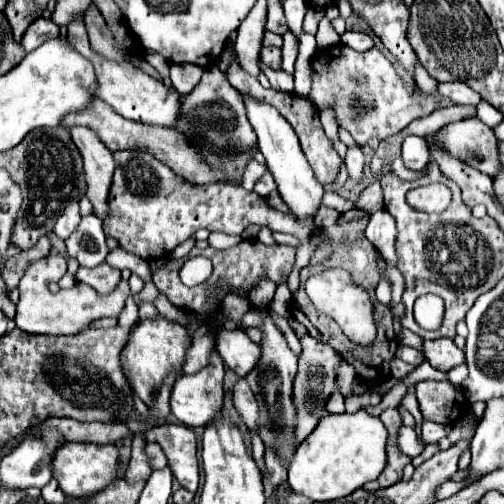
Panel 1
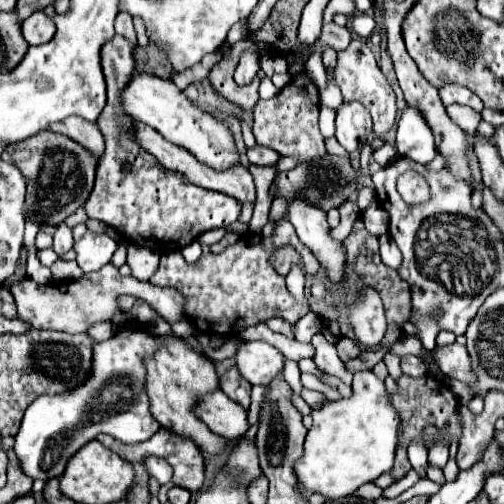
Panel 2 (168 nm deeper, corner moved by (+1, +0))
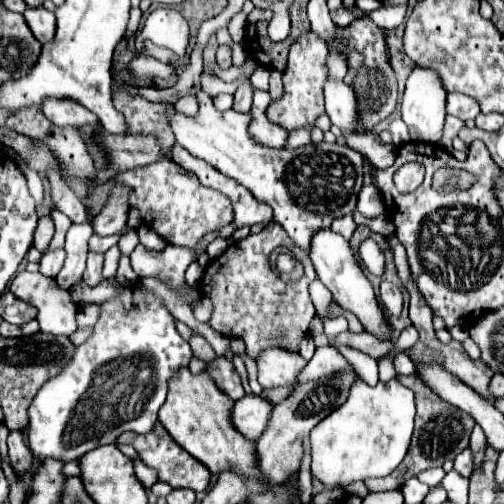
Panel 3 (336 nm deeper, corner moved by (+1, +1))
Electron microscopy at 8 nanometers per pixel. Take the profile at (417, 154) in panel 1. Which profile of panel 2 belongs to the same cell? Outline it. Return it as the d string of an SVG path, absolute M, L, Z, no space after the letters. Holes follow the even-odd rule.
M405 107L397 123L397 149L403 157L409 157L417 163L429 163L439 153L435 147L433 131L427 127L423 115L417 107Z

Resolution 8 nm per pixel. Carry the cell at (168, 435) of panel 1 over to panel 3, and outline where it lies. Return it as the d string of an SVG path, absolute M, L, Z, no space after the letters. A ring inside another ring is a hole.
M157 422L155 424L155 430L151 430L151 434L147 436L139 436L139 434L121 434L117 438L117 444L129 444L137 450L137 454L141 456L141 460L155 468L159 472L159 480L167 482L171 488L191 488L195 492L205 492L207 486L209 486L209 480L211 480L211 472L207 470L207 466L203 466L197 458L193 458L189 452L185 452L171 436L169 432Z

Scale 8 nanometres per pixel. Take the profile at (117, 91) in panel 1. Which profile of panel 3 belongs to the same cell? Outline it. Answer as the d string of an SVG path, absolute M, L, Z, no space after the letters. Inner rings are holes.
M199 92L197 116L185 116L171 104L167 106L167 122L175 134L177 144L187 148L195 158L209 162L221 174L249 188L255 198L261 198L261 202L267 202L273 208L273 218L305 250L309 250L311 234L315 230L327 228L335 218L353 212L357 194L363 186L363 156L347 144L321 142L307 144L293 152L285 148L267 150L251 142L247 134L247 122L251 118L249 114L239 114L235 110L221 112L213 106L213 100L205 92ZM293 160L295 180L291 172Z

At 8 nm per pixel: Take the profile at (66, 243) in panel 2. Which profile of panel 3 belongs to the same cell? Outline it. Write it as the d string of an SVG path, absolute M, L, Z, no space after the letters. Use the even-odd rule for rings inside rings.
M59 248L59 250L51 250L47 254L43 254L41 258L41 274L43 276L49 276L49 278L55 278L59 274L59 270L63 268L63 262L65 262L65 250Z

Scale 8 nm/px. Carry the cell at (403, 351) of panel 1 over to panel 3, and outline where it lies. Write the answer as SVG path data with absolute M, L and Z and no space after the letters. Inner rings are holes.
M397 354L395 360L393 360L393 364L395 364L397 374L413 374L413 376L417 374L417 366L405 354Z

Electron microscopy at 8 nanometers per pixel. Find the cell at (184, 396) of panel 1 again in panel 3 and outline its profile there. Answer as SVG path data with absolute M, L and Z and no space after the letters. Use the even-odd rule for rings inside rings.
M245 396L235 402L231 410L231 424L249 440L259 438L267 426L271 404L259 396Z

